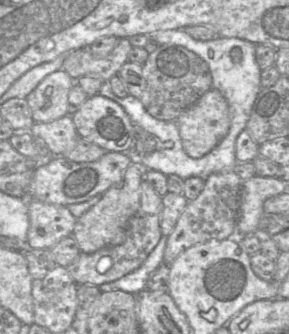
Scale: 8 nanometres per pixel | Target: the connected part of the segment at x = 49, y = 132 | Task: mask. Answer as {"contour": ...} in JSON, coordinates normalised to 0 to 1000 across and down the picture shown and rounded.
{"contour":[[[242,344],[166,368],[118,368],[104,401],[149,416],[187,470],[225,470],[260,440],[273,413]]]}

